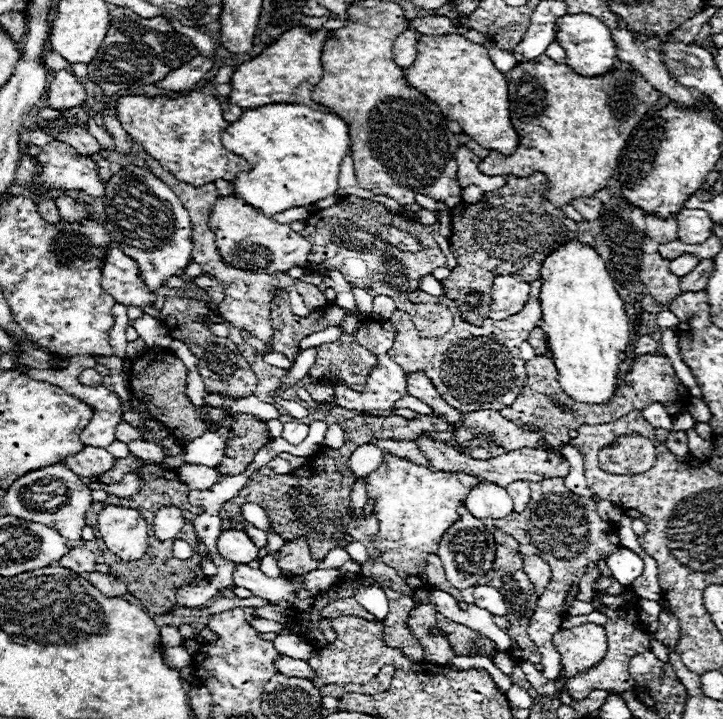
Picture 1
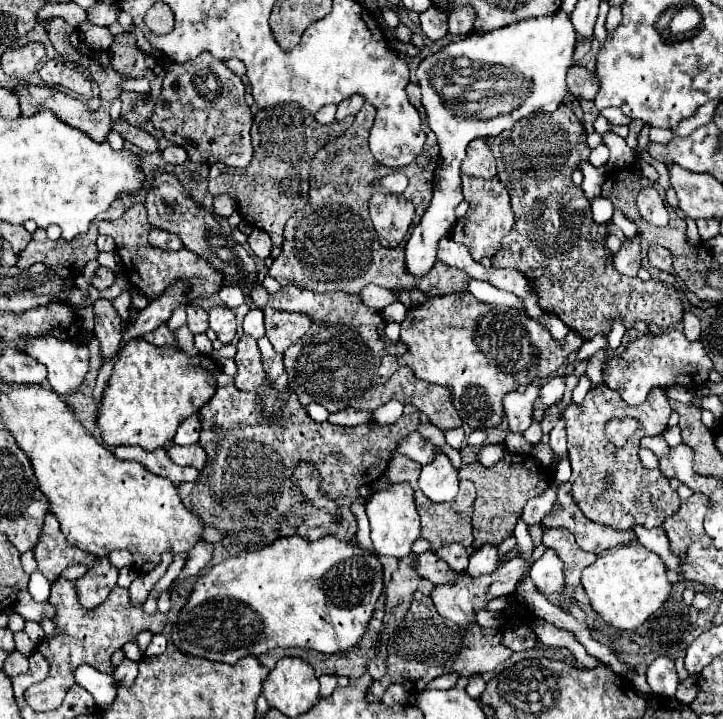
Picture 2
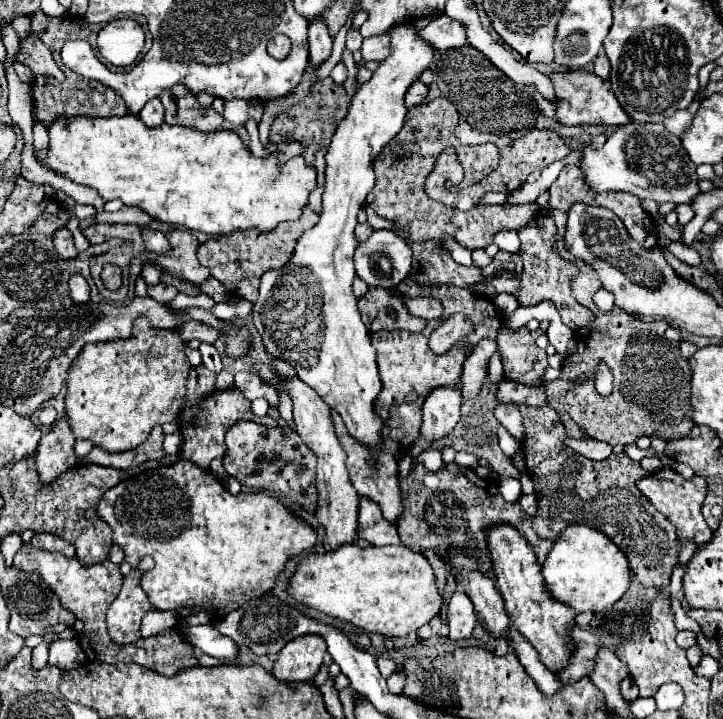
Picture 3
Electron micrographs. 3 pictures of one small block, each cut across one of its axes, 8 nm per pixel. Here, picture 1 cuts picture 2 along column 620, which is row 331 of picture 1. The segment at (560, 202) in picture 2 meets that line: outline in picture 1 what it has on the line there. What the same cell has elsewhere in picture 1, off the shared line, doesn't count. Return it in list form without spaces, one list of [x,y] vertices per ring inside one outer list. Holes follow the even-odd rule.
[[[280,292],[272,302],[272,350],[282,352],[288,358],[294,358],[298,352],[298,344],[302,338],[326,330],[330,326],[338,326],[346,315],[346,310],[332,303],[327,310],[320,308],[308,316],[296,316],[290,310],[290,302],[286,292]],[[348,314],[342,322],[344,335],[334,342],[324,343],[318,347],[316,362],[309,374],[328,382],[332,376],[342,378],[350,388],[362,390],[368,378],[370,368],[378,364],[378,359],[366,348],[360,348],[355,342],[352,330],[356,330],[360,320],[354,314]]]

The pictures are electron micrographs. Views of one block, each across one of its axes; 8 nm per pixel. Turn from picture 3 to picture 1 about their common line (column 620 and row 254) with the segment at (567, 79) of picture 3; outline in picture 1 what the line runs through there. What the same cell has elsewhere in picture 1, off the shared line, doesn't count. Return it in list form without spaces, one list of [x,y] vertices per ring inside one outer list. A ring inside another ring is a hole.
[[[110,248],[106,254],[106,264],[102,268],[102,288],[124,306],[154,306],[156,296],[148,290],[144,278],[140,276],[138,264],[126,256],[120,248]]]

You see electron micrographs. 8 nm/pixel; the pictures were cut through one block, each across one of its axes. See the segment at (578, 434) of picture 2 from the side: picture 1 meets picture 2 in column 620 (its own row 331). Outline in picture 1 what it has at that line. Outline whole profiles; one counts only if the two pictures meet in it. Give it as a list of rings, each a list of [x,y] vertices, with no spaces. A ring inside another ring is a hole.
[[[540,280],[530,282],[530,298],[522,312],[506,320],[486,318],[482,326],[474,326],[466,322],[458,310],[458,304],[446,296],[436,298],[422,290],[412,292],[408,296],[412,304],[430,302],[430,300],[446,304],[454,314],[454,326],[450,328],[448,334],[440,338],[420,338],[410,320],[410,314],[402,310],[394,310],[390,322],[394,324],[398,336],[388,356],[394,362],[398,362],[398,366],[402,366],[406,374],[422,370],[430,378],[430,382],[434,382],[434,388],[442,394],[442,398],[460,412],[502,410],[502,406],[510,406],[520,394],[522,386],[526,386],[526,370],[524,370],[526,362],[520,358],[518,346],[528,338],[530,330],[534,330],[542,320],[540,298],[538,298],[540,286],[542,286]]]

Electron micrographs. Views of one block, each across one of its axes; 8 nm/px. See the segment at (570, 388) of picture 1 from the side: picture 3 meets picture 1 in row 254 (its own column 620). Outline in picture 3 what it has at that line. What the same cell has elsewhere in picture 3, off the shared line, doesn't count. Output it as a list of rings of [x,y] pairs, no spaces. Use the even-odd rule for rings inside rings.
[[[568,526],[562,538],[554,542],[542,576],[558,602],[564,602],[576,612],[606,612],[628,592],[632,570],[626,554],[606,534],[590,526]]]

